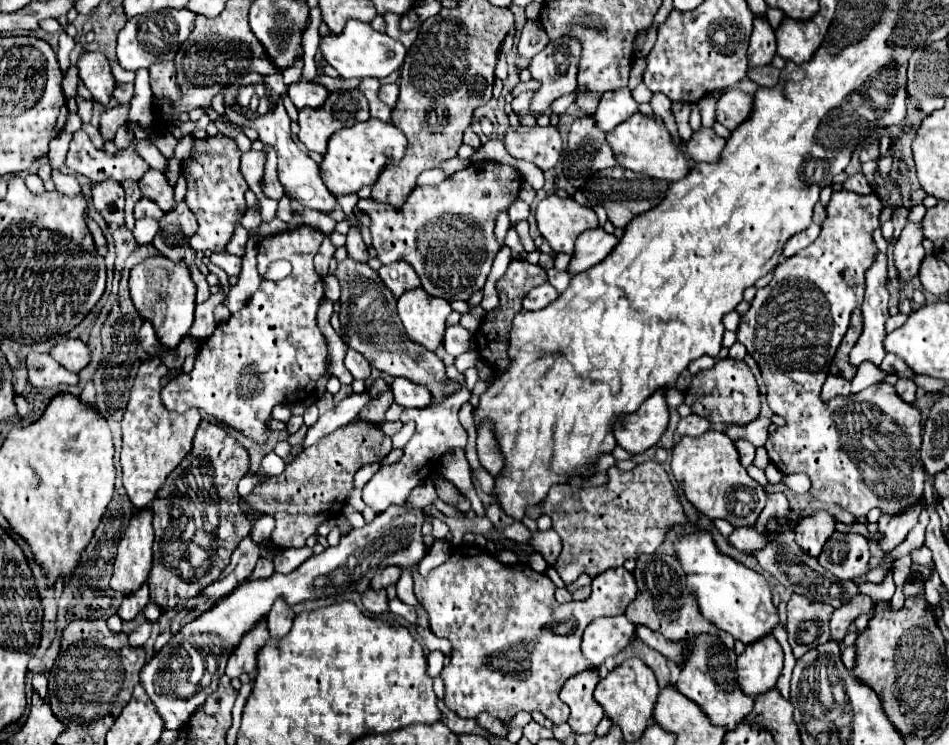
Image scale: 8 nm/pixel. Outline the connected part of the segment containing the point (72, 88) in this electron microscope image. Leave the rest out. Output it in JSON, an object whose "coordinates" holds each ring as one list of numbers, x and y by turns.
{"coordinates":[[71,65,62,80,62,90,67,99,76,95,78,81,78,68]]}

